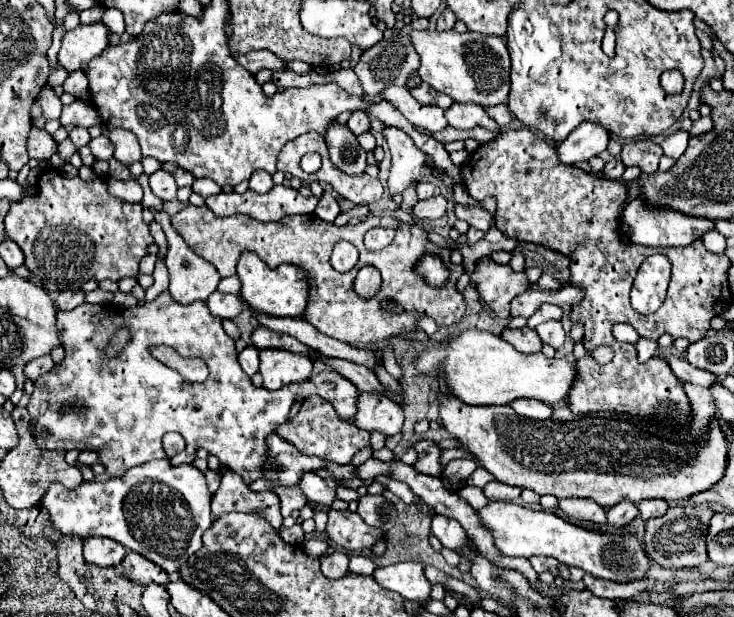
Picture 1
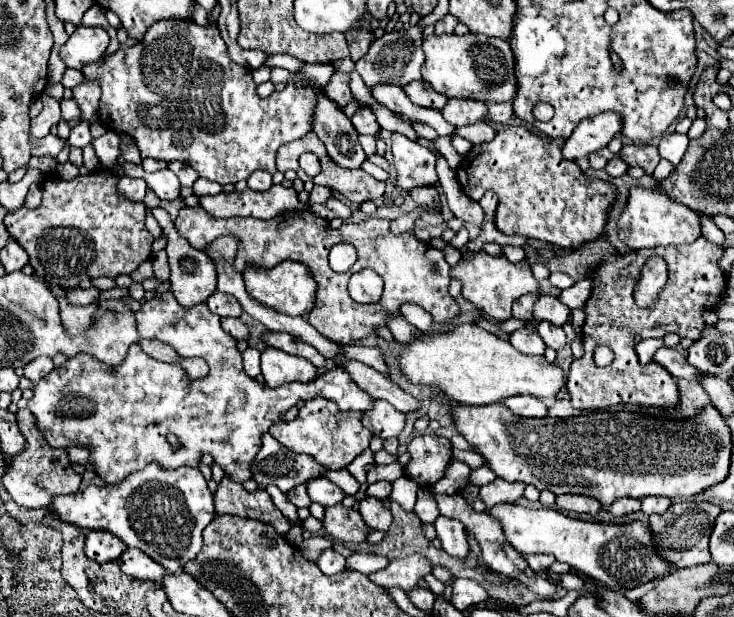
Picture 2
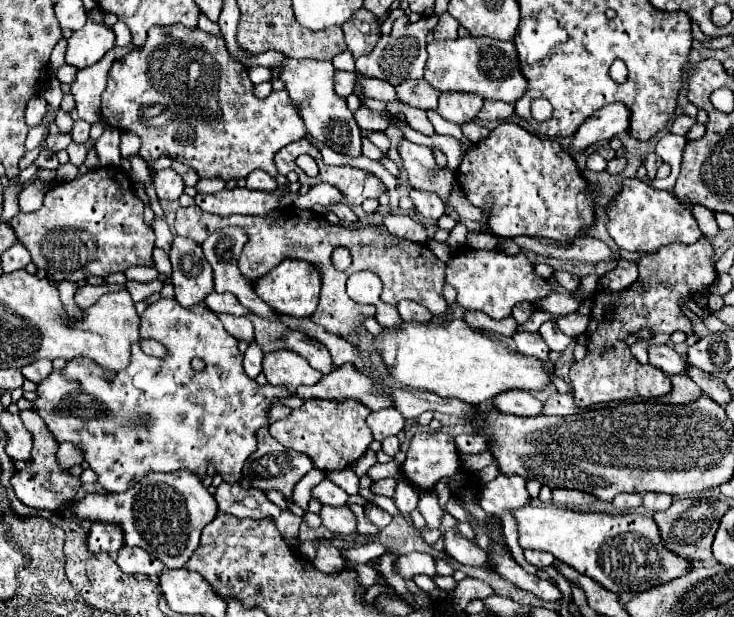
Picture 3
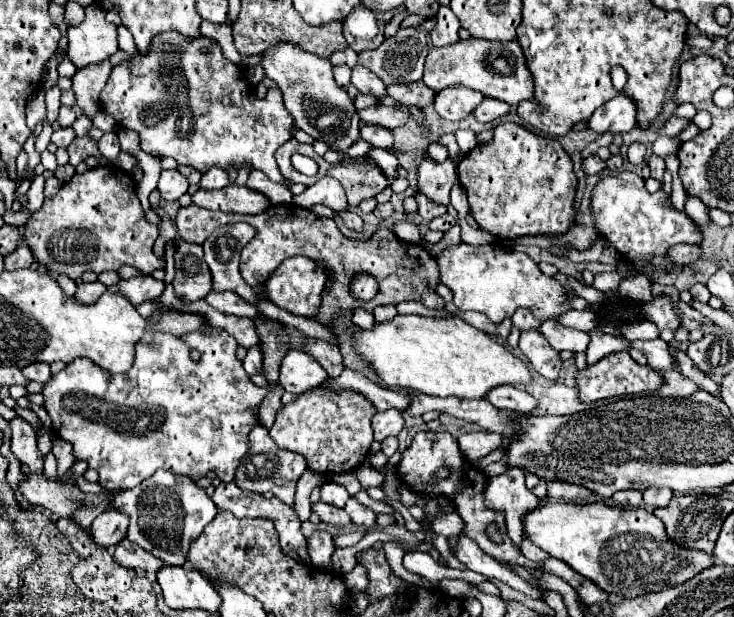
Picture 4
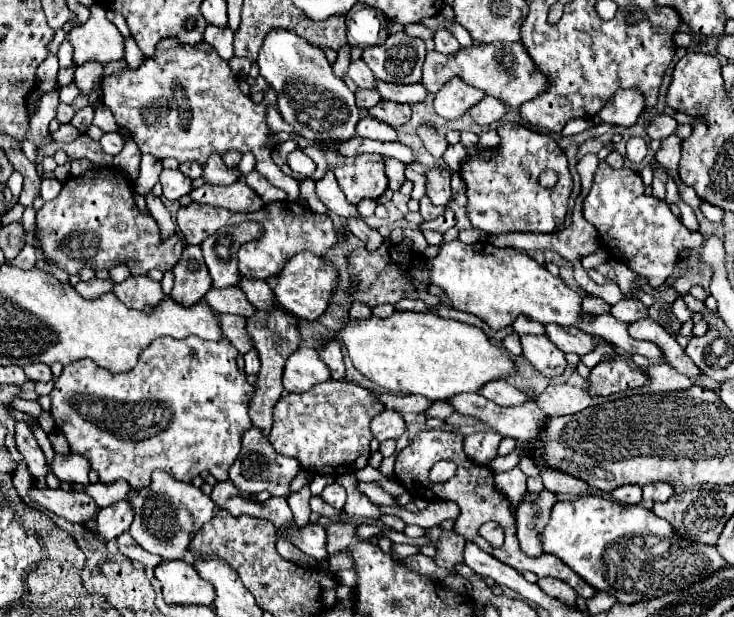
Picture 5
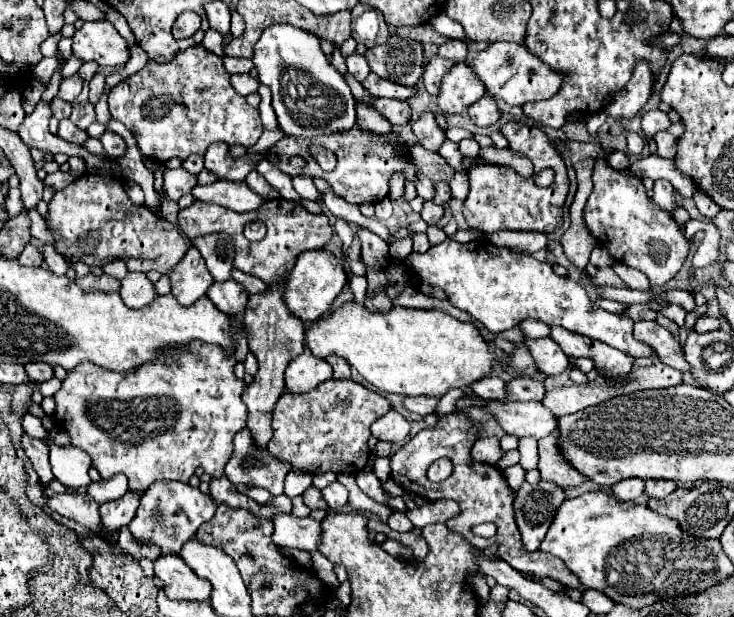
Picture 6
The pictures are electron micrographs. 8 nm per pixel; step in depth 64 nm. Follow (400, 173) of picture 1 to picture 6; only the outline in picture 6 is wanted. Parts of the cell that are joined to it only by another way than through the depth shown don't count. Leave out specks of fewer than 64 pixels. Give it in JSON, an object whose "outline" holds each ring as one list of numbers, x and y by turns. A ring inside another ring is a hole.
{"outline":[[436,182,434,184,434,188,436,188,436,194,434,194,434,204,438,204,438,206,444,206,452,196,450,196,450,186,448,186,448,182]]}

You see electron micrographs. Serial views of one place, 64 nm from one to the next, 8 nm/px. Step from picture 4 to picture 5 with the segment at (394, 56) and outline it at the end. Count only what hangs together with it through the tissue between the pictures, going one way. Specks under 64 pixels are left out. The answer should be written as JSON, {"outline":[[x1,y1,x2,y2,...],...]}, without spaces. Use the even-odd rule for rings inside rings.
{"outline":[[406,32,390,34,384,44,364,48,364,52,362,52,362,60,370,66,374,76,382,82,394,82,394,84,416,84,416,82,420,82,422,80,424,56,426,56,424,40,416,38,416,36,408,36]]}

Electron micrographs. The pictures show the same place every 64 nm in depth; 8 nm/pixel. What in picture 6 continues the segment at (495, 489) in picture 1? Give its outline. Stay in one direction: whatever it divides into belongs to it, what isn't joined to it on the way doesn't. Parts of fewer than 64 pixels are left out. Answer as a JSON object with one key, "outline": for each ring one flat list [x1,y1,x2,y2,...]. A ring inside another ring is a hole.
{"outline":[[516,464,516,466,512,466,512,468,506,468,506,470,502,472,502,476,506,478,508,486,510,486,514,492,518,492,520,484,524,484,524,476,526,476,526,472,520,468,520,464]]}

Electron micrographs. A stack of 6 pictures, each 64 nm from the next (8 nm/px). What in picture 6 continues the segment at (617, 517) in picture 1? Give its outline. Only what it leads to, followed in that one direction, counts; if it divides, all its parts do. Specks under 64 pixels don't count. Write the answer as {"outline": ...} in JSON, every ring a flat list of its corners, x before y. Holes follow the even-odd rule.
{"outline":[[638,478,622,480,622,482,612,486,612,494,622,502,638,502,642,492,644,492,644,482]]}

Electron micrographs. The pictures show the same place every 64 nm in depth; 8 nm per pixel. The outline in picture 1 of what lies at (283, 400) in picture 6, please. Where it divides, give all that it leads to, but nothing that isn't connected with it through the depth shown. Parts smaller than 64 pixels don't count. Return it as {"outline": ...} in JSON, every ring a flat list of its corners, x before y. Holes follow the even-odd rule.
{"outline":[[308,396,300,408,300,412,286,424,282,424,276,430,278,436,282,436,284,440,292,442,302,454,310,454,310,456,318,456,322,460,328,462,336,462,336,464,350,464,352,456,370,444,370,432,356,428,354,420,340,420,332,408,330,402,322,400,320,396]]}

